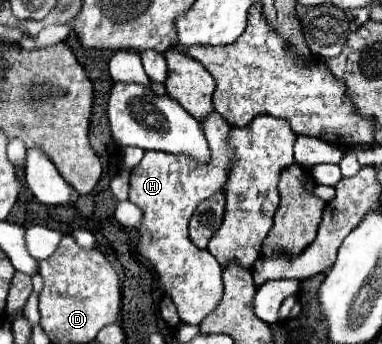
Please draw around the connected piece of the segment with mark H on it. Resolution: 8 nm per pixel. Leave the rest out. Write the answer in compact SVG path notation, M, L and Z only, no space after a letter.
M216 112L202 122L210 146L210 162L198 164L182 154L146 152L142 162L130 174L130 202L142 210L138 228L138 252L154 266L158 286L176 304L184 324L200 324L222 300L222 268L207 249L199 249L188 238L188 222L196 206L224 188L234 150L230 146L232 126Z

